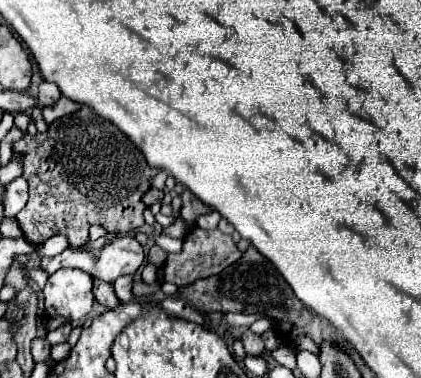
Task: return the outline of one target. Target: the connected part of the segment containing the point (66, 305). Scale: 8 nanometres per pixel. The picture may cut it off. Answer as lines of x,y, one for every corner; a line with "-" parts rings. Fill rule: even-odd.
59,269
53,275
49,275
47,285
43,289
43,297
45,297
45,313
49,317
69,317
71,321
83,319
93,305
93,277
81,269

